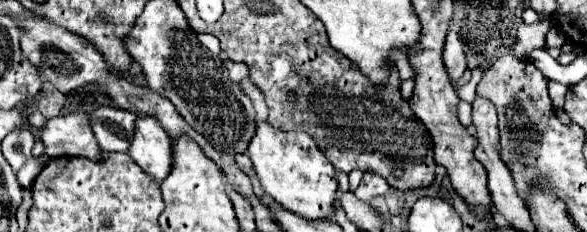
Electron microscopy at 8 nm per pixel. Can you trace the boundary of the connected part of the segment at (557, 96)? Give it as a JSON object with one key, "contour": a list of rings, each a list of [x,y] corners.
{"contour":[[[553,80],[549,81],[548,91],[554,110],[557,111],[563,108],[567,90],[568,88],[565,88],[562,84],[557,84],[557,82]]]}

